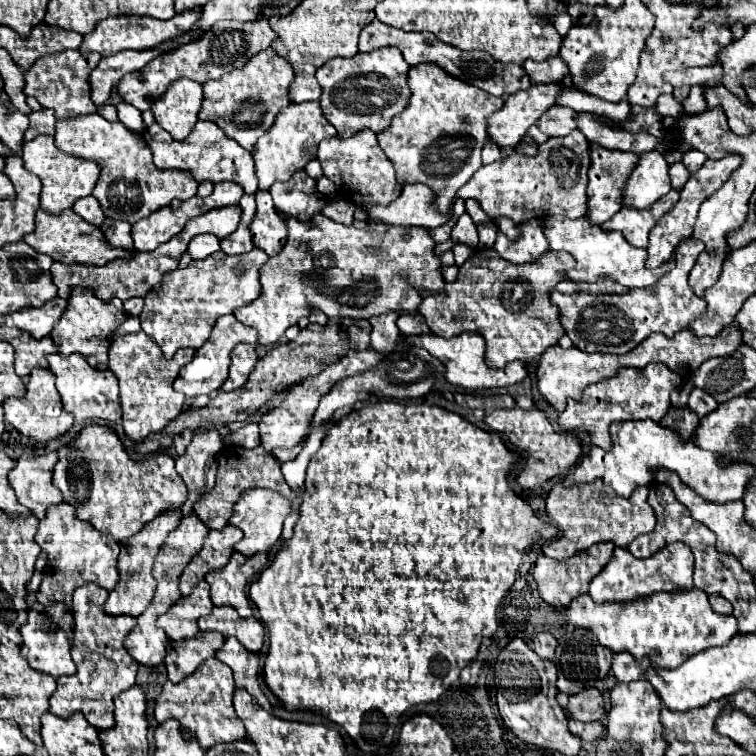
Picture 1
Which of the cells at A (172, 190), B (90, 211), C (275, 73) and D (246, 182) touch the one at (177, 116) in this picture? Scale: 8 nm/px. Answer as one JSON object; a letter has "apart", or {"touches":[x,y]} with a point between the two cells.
{"A":"apart","B":"apart","C":{"touches":[201,102]},"D":{"touches":[171,134]}}

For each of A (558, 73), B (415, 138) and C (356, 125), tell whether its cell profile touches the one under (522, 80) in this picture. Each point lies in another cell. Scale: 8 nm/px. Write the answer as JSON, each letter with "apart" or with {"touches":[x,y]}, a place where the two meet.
{"A":{"touches":[528,74]},"B":{"touches":[458,79]},"C":{"touches":[389,46]}}

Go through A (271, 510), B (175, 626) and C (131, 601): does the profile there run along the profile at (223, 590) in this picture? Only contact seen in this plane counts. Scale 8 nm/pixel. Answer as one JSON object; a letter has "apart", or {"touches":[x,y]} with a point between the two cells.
{"A":{"touches":[240,553]},"B":{"touches":[209,592]},"C":"apart"}

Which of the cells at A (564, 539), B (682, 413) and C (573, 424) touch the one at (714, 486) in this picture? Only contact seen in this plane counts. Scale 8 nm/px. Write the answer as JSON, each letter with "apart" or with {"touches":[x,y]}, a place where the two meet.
{"A":{"touches":[613,490]},"B":{"touches":[674,432]},"C":{"touches":[646,418]}}

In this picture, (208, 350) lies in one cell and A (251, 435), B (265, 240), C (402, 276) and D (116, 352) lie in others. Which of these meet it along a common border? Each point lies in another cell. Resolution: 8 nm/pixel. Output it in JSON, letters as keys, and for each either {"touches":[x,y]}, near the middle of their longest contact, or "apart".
{"A":"apart","B":"apart","C":{"touches":[248,326]},"D":{"touches":[177,376]}}

